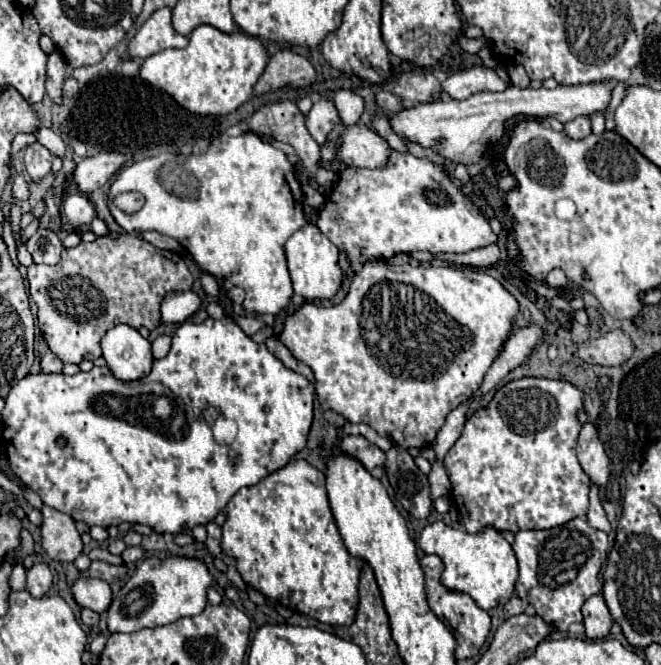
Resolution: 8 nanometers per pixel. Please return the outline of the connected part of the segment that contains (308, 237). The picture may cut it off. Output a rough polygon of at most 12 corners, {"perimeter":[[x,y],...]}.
{"perimeter":[[314,224],[284,252],[296,294],[332,298],[342,284],[338,248]]}

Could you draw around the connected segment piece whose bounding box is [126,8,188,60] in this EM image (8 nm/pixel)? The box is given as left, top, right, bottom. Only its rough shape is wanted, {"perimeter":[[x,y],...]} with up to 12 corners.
{"perimeter":[[170,8],[138,28],[126,50],[144,60],[188,38],[172,28]]}

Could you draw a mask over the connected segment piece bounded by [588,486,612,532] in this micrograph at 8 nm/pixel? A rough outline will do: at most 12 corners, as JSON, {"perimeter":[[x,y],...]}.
{"perimeter":[[590,488],[588,524],[610,532],[612,524],[600,504],[598,488]]}

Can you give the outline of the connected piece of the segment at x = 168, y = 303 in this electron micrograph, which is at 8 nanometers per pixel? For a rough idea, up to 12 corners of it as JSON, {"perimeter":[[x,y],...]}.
{"perimeter":[[168,292],[162,324],[182,324],[200,306],[194,292]]}

